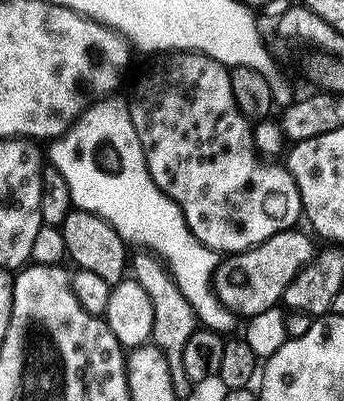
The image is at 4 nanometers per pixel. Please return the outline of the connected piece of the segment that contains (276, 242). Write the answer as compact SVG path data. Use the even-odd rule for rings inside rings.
M295 228L276 232L276 236L272 236L267 242L261 242L250 250L243 250L241 254L223 257L219 261L216 289L218 298L229 310L238 316L262 314L281 303L282 293L287 285L316 257L315 239L309 233L301 234L300 231L301 229Z

